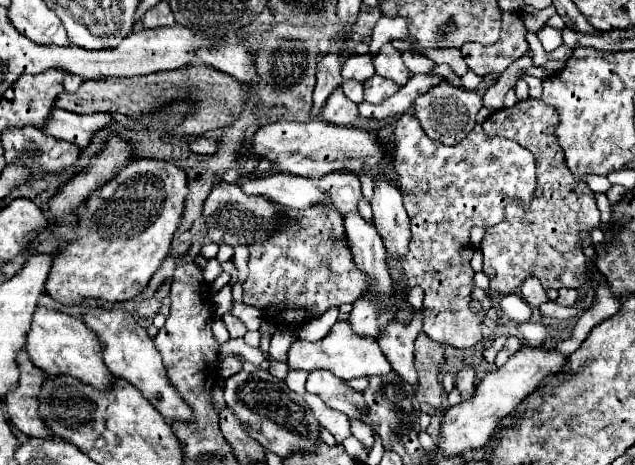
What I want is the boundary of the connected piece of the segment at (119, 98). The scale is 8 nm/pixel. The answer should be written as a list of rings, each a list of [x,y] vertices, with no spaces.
[[[189,66],[185,70],[159,72],[159,74],[147,74],[147,76],[85,80],[75,94],[71,94],[71,92],[59,94],[59,98],[55,98],[55,106],[75,112],[75,114],[121,112],[125,116],[137,116],[141,112],[159,108],[165,102],[185,98],[187,92],[191,92],[191,98],[197,102],[197,108],[183,122],[183,126],[177,128],[181,132],[181,136],[201,136],[203,132],[217,130],[225,124],[229,124],[241,112],[243,102],[247,98],[247,90],[235,78],[215,70],[211,66]]]

